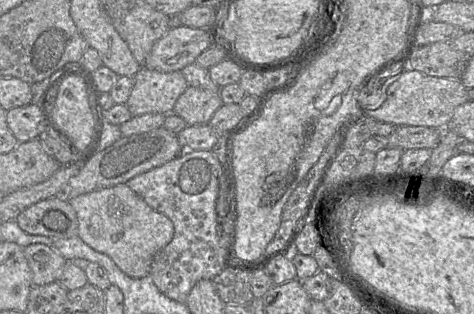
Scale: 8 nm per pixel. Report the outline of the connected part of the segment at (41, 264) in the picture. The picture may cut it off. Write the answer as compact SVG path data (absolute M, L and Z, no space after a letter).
M31 244L24 254L32 271L33 286L44 286L58 282L67 263L59 253L44 244Z

